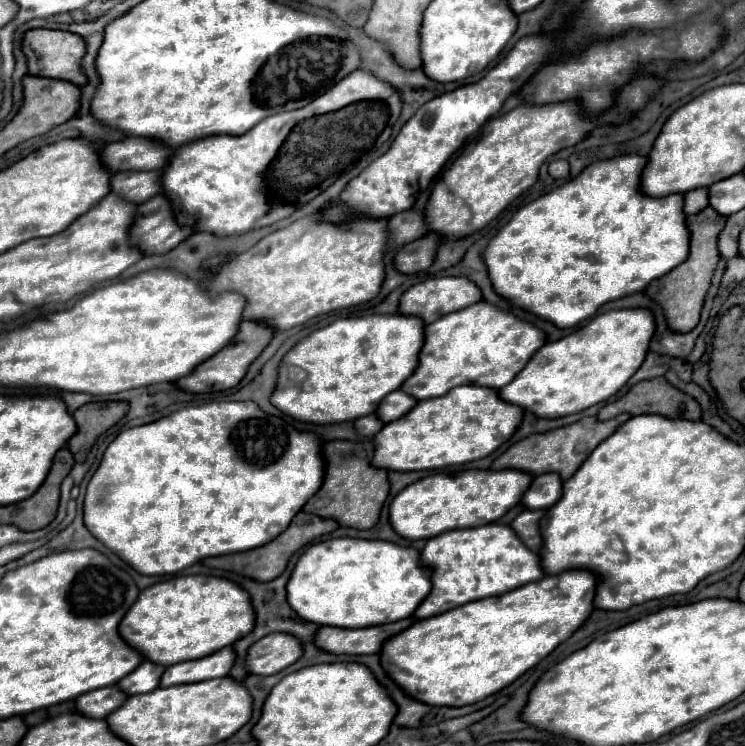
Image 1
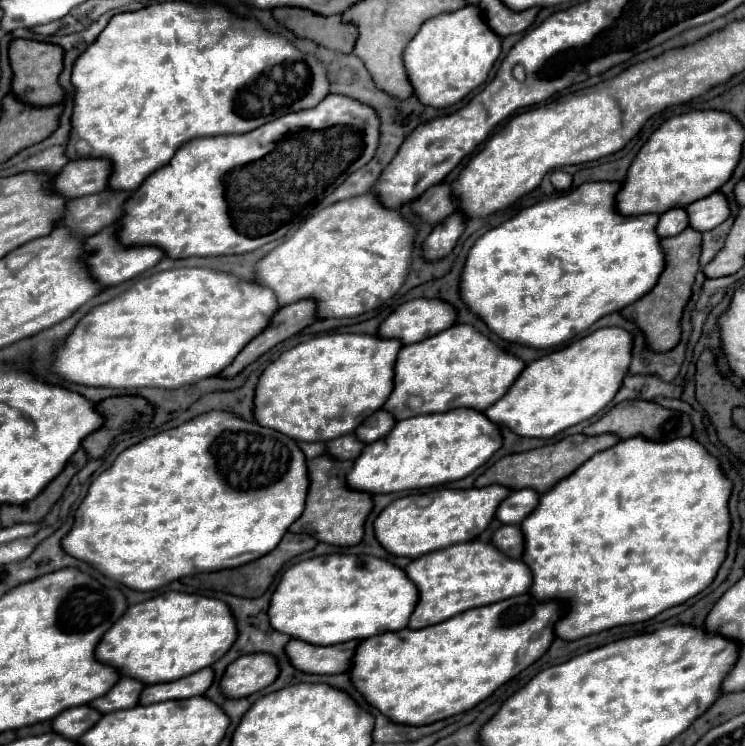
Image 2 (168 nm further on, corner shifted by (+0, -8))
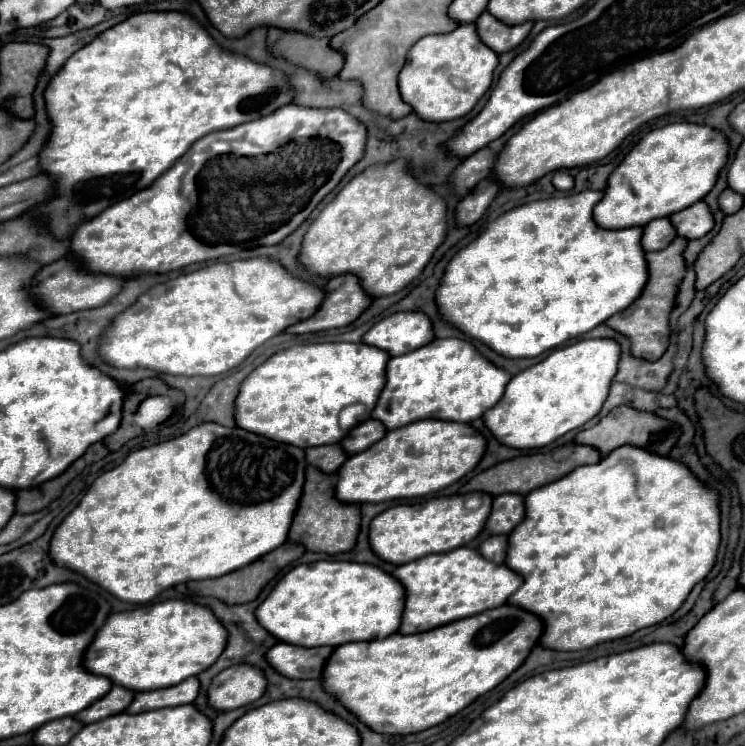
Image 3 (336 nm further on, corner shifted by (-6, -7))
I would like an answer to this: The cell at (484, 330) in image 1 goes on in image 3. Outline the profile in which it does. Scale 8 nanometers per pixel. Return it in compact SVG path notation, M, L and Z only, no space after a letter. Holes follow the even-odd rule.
M436 338L414 352L390 358L386 376L388 382L372 418L380 420L388 430L422 418L472 422L502 398L512 378L506 370L480 356L470 342L460 338Z

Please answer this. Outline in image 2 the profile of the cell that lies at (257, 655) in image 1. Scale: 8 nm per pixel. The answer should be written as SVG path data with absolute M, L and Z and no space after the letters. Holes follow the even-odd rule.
M268 653L240 655L240 659L232 661L226 667L220 679L220 691L228 699L242 699L268 687L276 677L278 665L272 655Z

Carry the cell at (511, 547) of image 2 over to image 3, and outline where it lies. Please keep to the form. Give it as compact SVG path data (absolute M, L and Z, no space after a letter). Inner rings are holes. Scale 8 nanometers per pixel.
M504 534L490 536L488 540L484 540L484 542L478 546L478 550L480 550L480 554L482 554L484 558L490 558L492 562L504 564L506 552L508 552L508 536L504 536Z

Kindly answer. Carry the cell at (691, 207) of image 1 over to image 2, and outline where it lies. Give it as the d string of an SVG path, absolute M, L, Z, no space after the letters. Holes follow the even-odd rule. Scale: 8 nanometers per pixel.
M670 209L670 211L666 211L666 213L660 215L658 225L656 225L656 233L658 233L660 239L664 239L664 237L678 235L686 227L688 227L686 211L684 209Z

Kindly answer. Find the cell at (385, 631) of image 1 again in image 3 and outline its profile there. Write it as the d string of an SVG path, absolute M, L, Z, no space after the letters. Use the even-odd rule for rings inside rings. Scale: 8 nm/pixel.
M280 642L268 654L268 662L288 678L320 678L324 664L336 648L304 648Z

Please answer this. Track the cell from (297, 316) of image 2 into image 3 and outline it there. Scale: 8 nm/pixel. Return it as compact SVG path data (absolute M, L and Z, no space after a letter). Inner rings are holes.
M336 276L324 286L324 290L326 296L320 308L310 318L290 326L286 334L306 334L346 326L372 302L372 298L362 292L362 286L354 276Z

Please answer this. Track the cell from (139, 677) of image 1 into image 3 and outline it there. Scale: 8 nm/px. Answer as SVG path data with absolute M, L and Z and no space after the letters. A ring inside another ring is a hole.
M112 686L112 690L100 698L98 702L94 702L92 706L88 706L86 710L82 710L78 714L80 722L84 724L90 724L90 722L98 722L102 718L108 718L112 714L118 714L118 712L124 712L130 702L134 700L134 692L132 690L126 690L122 686Z

